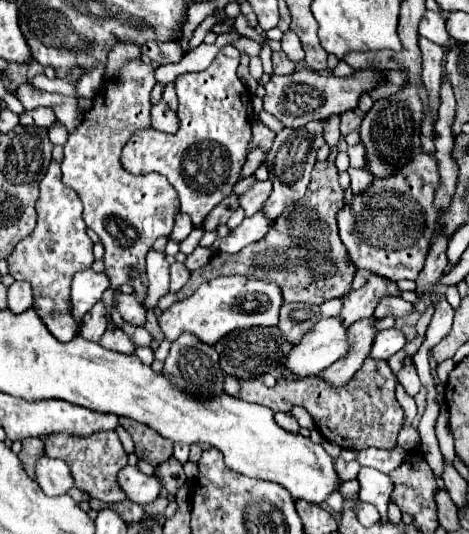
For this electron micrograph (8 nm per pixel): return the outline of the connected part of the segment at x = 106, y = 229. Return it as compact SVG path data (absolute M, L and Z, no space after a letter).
M140 58L130 60L124 64L110 82L104 84L104 88L92 98L90 110L84 112L82 124L68 134L68 142L64 144L64 162L62 162L62 182L72 188L78 198L84 204L84 222L88 228L92 228L98 236L100 242L104 244L104 264L106 264L106 276L110 278L112 288L118 288L122 284L132 284L134 294L138 300L146 298L148 290L148 278L146 278L146 264L144 258L148 254L148 248L154 244L156 238L160 236L170 236L172 226L174 226L174 216L180 210L178 194L170 186L170 182L160 176L160 174L146 174L146 176L134 176L126 172L120 164L120 152L122 146L128 142L130 134L136 132L138 128L150 128L150 92L156 84L154 78L154 68L146 66Z

